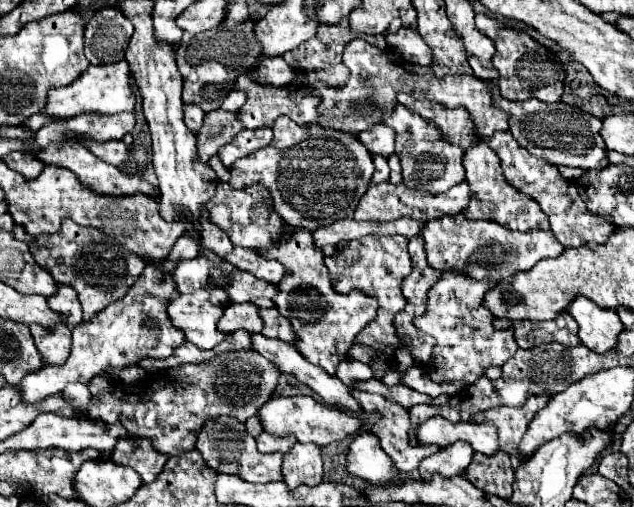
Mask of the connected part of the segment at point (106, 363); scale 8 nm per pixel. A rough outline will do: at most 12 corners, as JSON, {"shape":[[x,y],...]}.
{"shape":[[147,265],[121,301],[73,327],[71,357],[21,379],[37,403],[71,381],[165,359],[173,275]]}

